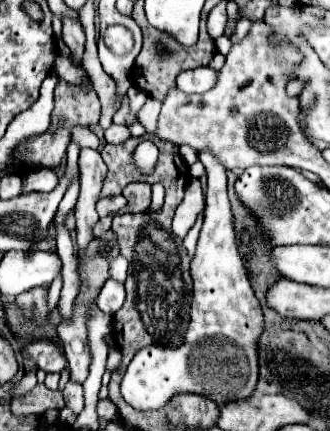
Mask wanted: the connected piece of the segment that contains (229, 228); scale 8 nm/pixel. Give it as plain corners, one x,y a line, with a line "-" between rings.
207,149
199,153
199,159
207,171
207,205
195,257
191,261
191,321
183,345
175,349
151,345
141,349
129,363
121,381
121,395
131,407
141,411
161,409
177,393
201,393
217,405
225,405
249,397
259,377
257,341
263,331
263,313
237,251
233,215
227,199
227,169
223,169

